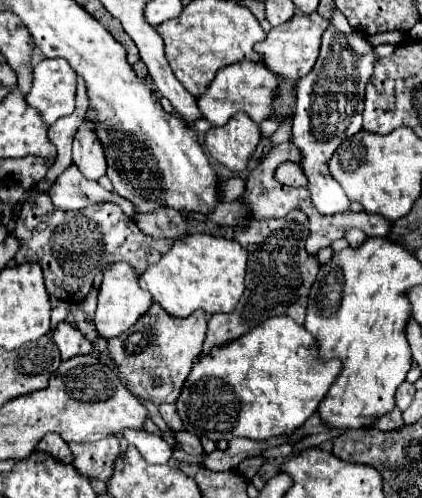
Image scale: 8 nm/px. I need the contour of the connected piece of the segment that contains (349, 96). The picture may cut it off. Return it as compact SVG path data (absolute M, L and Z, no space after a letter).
M327 28L327 32L323 34L323 40L321 40L321 54L319 54L313 70L307 76L299 78L299 82L297 82L297 110L295 110L295 118L293 118L293 140L291 142L303 154L301 168L305 170L305 174L309 178L307 188L311 192L311 202L321 214L339 214L339 212L349 210L351 202L343 194L343 188L331 178L331 174L327 170L327 162L345 138L349 138L361 130L365 86L373 78L373 68L375 68L377 60L379 60L379 56L375 54L375 46L369 42L367 34L361 34L357 30L351 34L343 34L335 28Z

